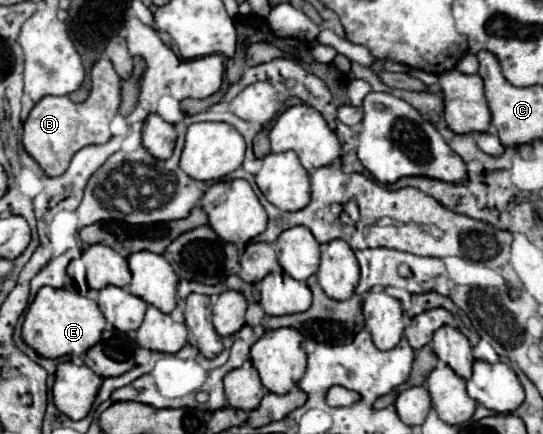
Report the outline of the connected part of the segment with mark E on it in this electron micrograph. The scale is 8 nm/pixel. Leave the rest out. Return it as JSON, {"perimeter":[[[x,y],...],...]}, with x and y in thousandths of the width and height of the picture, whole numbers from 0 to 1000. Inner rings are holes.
{"perimeter":[[[79,659],[68,673],[61,700],[50,710],[42,737],[42,783],[79,825],[157,816],[168,797],[175,797],[186,783],[190,751],[193,751],[193,728],[168,687],[149,682],[138,668],[120,668],[120,664],[105,668],[94,659]]]}

